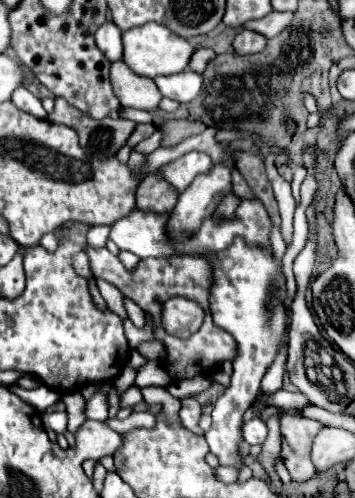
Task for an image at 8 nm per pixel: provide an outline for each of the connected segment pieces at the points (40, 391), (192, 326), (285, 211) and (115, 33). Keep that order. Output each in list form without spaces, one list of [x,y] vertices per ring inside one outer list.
[[[10,384],[10,392],[20,396],[24,402],[30,402],[40,412],[44,412],[48,406],[58,402],[58,394],[52,388],[46,388],[46,386],[40,386],[36,390],[24,390],[18,384]]]
[[[172,298],[168,304],[164,304],[164,328],[172,336],[192,336],[200,328],[202,318],[202,308],[186,298]]]
[[[270,153],[266,156],[264,164],[268,178],[270,178],[270,182],[272,182],[272,188],[274,188],[274,196],[276,196],[278,206],[280,206],[280,218],[282,218],[280,230],[282,230],[282,238],[284,238],[286,244],[290,244],[290,240],[292,240],[292,216],[294,216],[296,202],[294,202],[294,198],[292,198],[290,182],[286,182],[286,180],[278,174],[276,166],[272,164],[275,158],[276,155]]]
[[[106,22],[96,32],[96,44],[110,62],[122,58],[122,30],[112,22]]]

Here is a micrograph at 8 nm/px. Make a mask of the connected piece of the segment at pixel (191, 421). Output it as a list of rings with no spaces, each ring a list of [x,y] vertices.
[[[195,398],[181,399],[179,417],[182,425],[190,430],[190,432],[194,432],[194,434],[204,434],[202,428],[198,426],[198,420],[200,420],[200,404],[196,402]]]

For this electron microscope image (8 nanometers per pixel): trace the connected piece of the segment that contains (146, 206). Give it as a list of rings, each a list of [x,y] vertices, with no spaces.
[[[158,172],[148,176],[136,192],[138,208],[142,212],[154,212],[154,214],[170,212],[176,204],[176,198],[178,198],[176,190],[170,188],[170,184],[166,180],[162,180],[158,176]]]

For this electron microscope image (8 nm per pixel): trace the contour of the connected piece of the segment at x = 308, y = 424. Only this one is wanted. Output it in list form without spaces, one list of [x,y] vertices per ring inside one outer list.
[[[284,414],[280,418],[282,462],[294,482],[306,482],[316,474],[310,462],[310,444],[322,428],[322,422],[304,416]]]

